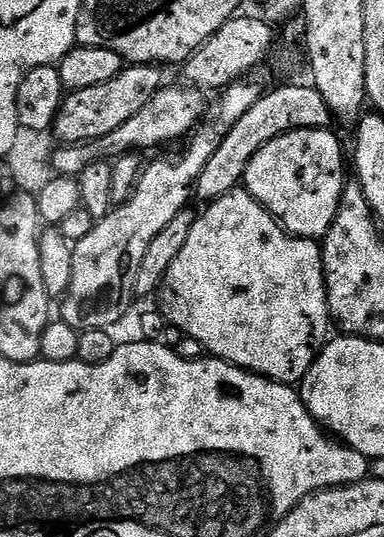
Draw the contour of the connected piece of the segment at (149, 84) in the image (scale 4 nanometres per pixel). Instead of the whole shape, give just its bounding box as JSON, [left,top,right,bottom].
[52,65,163,145]

